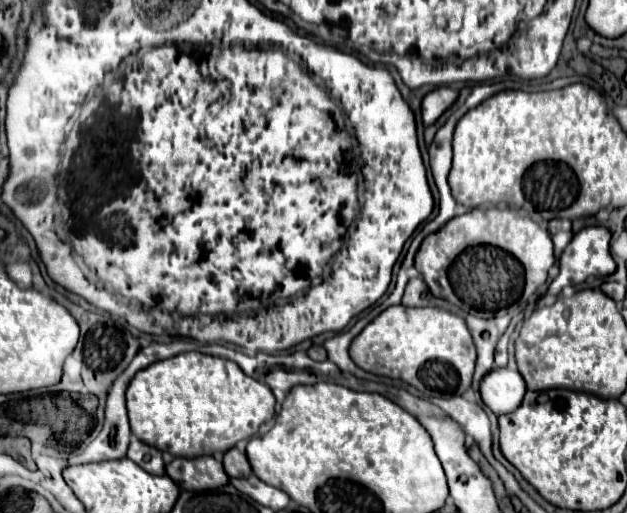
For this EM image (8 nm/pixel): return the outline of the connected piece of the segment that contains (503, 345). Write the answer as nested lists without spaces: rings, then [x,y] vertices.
[[[503,336],[497,344],[497,350],[495,350],[495,366],[507,366],[507,340],[509,336]]]

